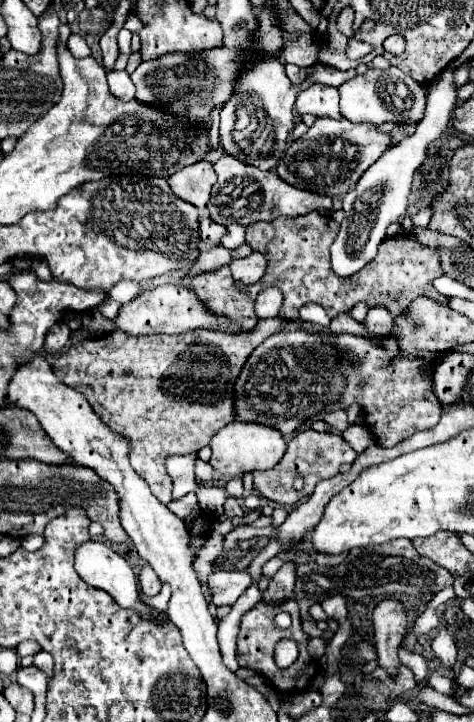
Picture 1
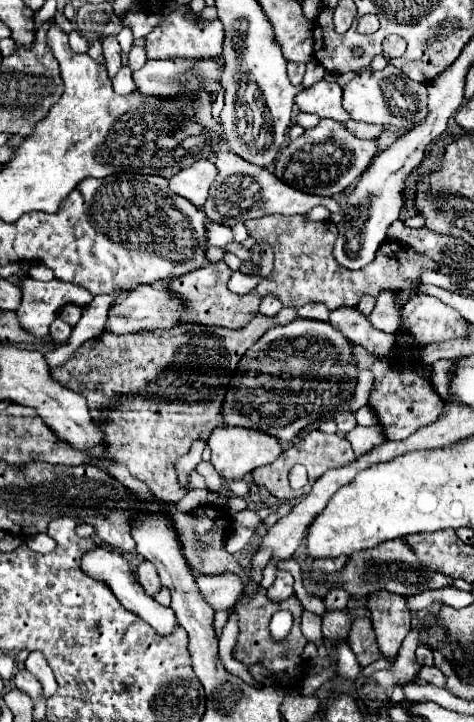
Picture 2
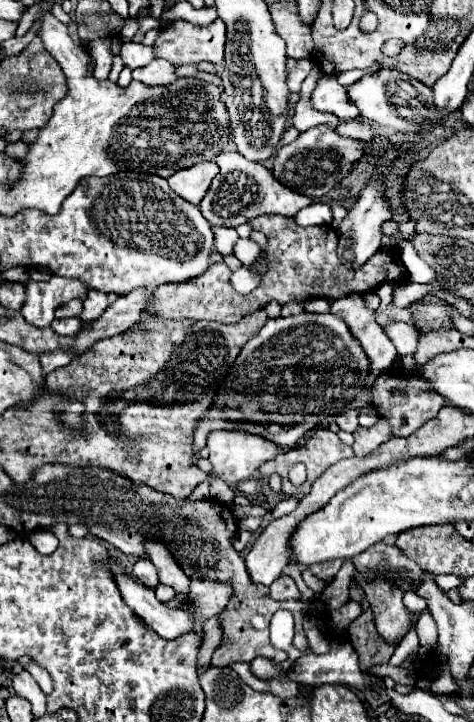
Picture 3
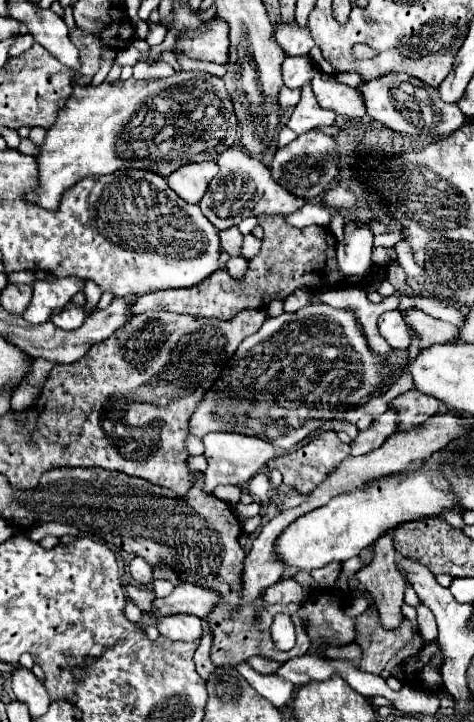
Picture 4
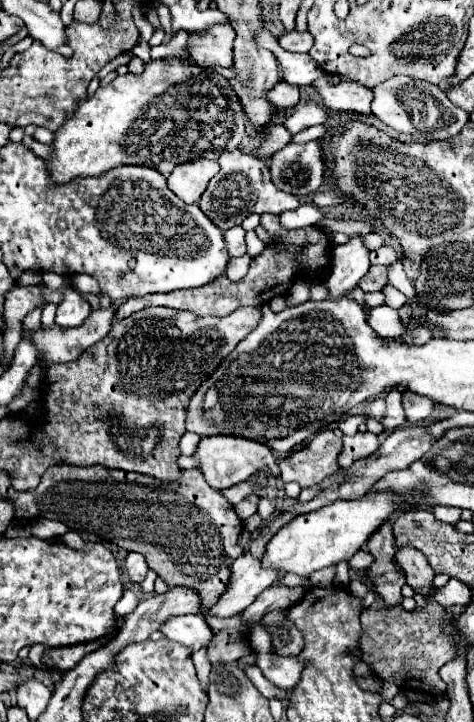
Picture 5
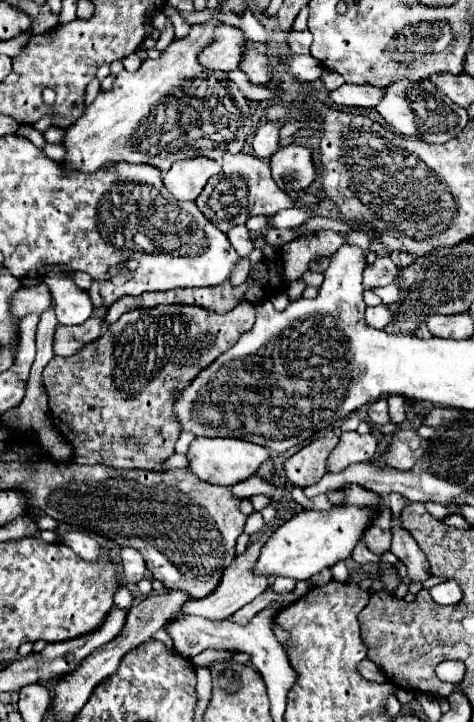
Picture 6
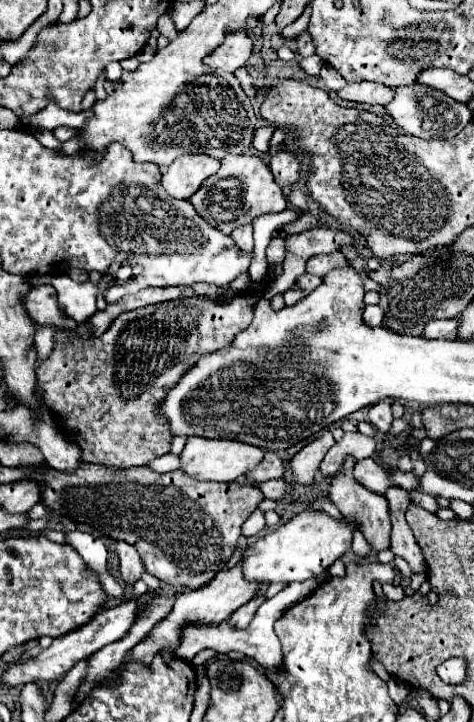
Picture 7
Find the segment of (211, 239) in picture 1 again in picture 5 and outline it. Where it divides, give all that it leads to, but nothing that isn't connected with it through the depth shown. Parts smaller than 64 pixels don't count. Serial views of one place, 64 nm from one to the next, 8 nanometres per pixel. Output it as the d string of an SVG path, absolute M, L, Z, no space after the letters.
M234 226L230 230L226 230L224 242L226 242L226 250L230 256L244 256L246 254L246 242L244 242L244 230L240 226Z

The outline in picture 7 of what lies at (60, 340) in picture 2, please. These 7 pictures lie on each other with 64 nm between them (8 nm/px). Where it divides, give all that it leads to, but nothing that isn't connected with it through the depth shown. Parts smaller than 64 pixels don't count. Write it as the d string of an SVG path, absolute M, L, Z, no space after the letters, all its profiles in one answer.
M52 276L50 284L56 290L60 310L76 320L76 324L84 324L96 312L96 294L100 292L98 284L92 282L74 282L68 276Z

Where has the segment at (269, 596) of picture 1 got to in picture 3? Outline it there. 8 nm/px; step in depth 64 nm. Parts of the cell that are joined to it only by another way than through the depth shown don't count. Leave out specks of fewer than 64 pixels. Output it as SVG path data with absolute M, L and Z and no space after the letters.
M280 576L272 586L270 586L270 598L272 600L298 600L300 592L290 576Z

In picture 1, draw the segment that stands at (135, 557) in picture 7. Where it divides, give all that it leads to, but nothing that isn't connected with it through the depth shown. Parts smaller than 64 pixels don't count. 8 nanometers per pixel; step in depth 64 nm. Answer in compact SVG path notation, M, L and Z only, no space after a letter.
M144 566L144 568L140 570L140 588L144 590L146 596L154 596L154 594L160 592L160 580L158 580L158 576L152 572L152 568L148 568L148 566Z

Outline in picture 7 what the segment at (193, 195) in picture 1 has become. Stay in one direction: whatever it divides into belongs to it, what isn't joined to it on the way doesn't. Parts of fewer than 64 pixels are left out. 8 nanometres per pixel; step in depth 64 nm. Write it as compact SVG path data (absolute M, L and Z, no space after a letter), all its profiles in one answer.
M186 154L170 164L166 174L162 174L162 186L172 198L188 200L202 182L216 174L220 162L206 154Z

